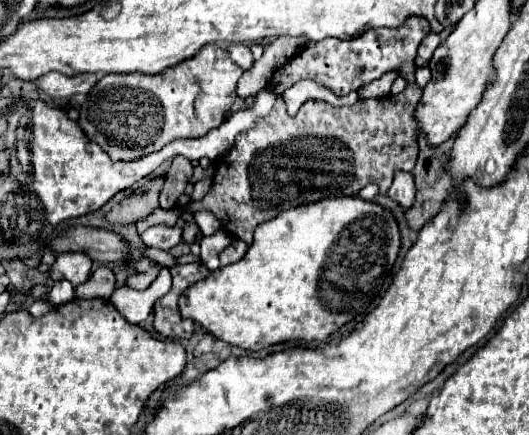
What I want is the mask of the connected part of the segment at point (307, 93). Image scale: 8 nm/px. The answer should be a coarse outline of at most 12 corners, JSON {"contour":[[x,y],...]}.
{"contour":[[309,79],[286,89],[282,98],[293,116],[296,101],[325,99],[337,107],[353,105],[357,93],[337,97]]}

